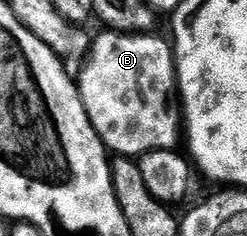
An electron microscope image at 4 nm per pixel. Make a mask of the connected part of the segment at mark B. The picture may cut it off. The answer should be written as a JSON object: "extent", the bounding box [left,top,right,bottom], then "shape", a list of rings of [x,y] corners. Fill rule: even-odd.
{"extent":[78,29,182,157],"shape":[[[111,29],[101,30],[101,35],[91,40],[90,54],[83,60],[84,72],[78,75],[78,86],[80,88],[80,96],[82,97],[82,105],[86,105],[86,113],[90,117],[90,121],[94,125],[94,129],[98,133],[100,140],[104,142],[109,152],[129,157],[141,157],[150,153],[152,150],[173,150],[177,146],[175,144],[182,139],[182,108],[178,98],[178,84],[176,81],[176,52],[173,44],[167,38],[159,39],[156,33],[133,33],[130,31],[114,31]]]}

